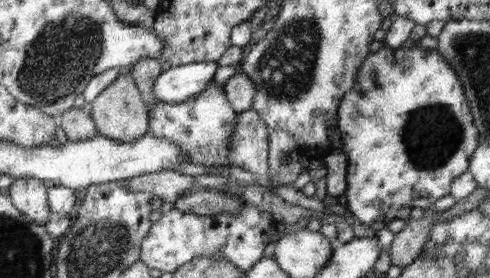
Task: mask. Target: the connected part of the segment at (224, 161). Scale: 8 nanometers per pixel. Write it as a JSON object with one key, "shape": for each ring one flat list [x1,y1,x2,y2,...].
{"shape":[[213,82,200,94,180,103,154,103,150,108,151,133,154,136,166,137,174,141,188,155,188,162,204,164,205,166,229,165,231,140,236,132,238,112,230,104,226,92,221,86,214,86]]}

